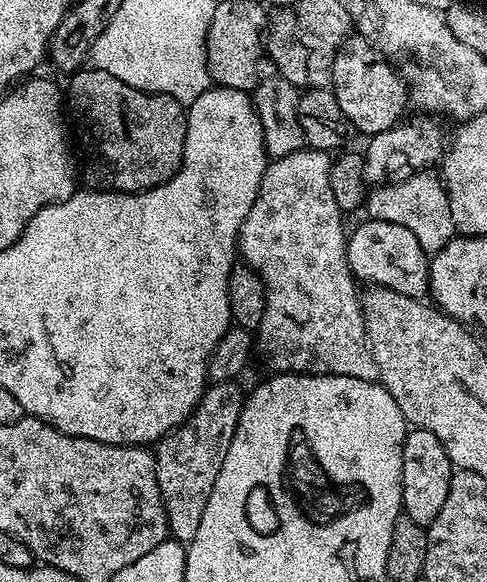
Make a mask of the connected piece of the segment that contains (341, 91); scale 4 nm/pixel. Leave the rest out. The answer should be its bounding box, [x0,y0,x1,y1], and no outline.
[330,36,409,136]

